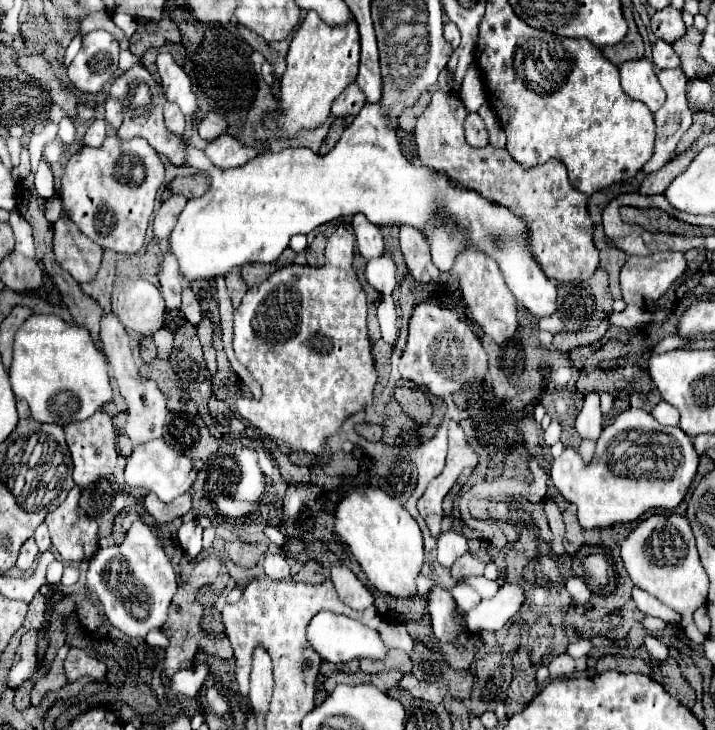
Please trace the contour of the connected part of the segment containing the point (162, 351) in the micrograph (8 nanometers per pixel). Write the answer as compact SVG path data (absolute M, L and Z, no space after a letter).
M162 328L162 330L158 330L154 336L154 342L156 342L156 348L158 348L158 358L162 358L162 360L166 360L168 356L170 356L170 352L172 352L172 332L170 330L166 330L166 328Z

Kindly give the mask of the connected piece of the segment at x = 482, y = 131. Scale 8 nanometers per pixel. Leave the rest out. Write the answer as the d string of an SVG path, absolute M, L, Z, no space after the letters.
M468 114L466 122L464 122L464 128L466 128L466 142L474 148L484 148L490 144L488 140L488 130L486 130L486 124L484 120L480 118L480 114Z

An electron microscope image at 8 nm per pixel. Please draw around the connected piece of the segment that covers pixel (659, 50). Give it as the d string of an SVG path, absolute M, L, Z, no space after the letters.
M656 40L652 54L654 54L654 64L658 68L680 68L680 60L668 42Z

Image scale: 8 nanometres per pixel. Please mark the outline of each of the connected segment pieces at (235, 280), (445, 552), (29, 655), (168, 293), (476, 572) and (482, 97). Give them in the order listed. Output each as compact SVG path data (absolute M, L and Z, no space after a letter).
M234 270L232 274L228 274L228 292L230 292L230 298L232 298L234 308L240 306L240 300L244 298L246 290L248 290L248 288L246 288L244 280L240 278L240 272L238 272L238 270Z
M454 530L440 534L440 538L438 538L438 562L442 566L450 568L466 550L468 550L468 540L462 534L458 534Z
M28 630L22 636L20 646L16 650L16 656L14 656L14 662L10 666L8 686L16 688L22 682L26 682L36 670L36 660L38 660L36 658L36 630Z
M164 254L164 262L160 266L160 284L162 284L162 298L166 300L168 310L180 310L182 286L180 286L180 274L178 274L178 262Z
M466 552L454 566L452 566L452 576L456 578L466 578L466 576L482 576L484 572L484 562L474 558L470 552Z
M474 66L468 68L459 95L462 96L460 98L470 112L478 112L478 108L488 100L478 68L474 68Z

